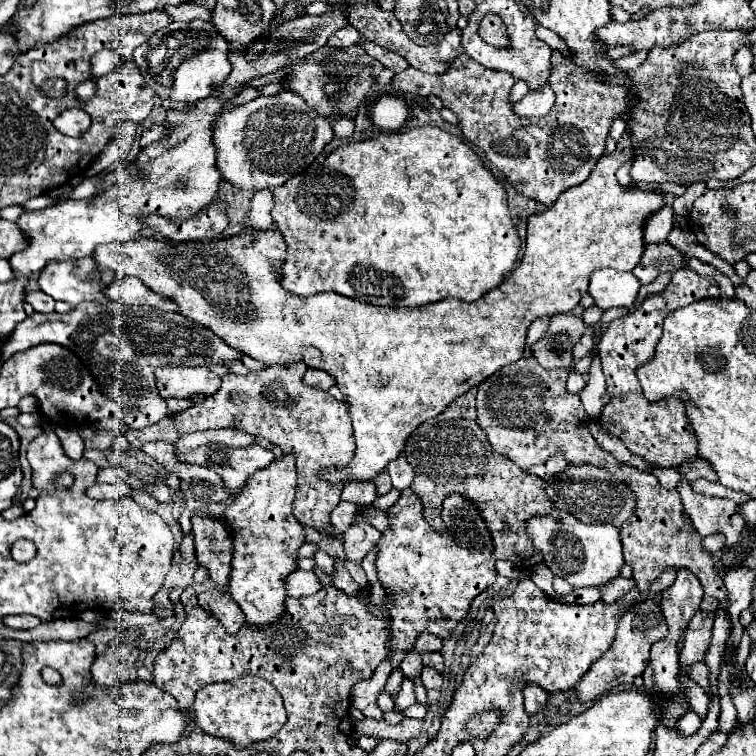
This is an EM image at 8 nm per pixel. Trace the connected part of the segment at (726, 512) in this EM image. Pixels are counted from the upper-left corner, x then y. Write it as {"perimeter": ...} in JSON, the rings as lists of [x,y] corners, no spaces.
{"perimeter":[[[682,478],[676,488],[684,500],[684,510],[688,512],[694,528],[698,532],[724,532],[726,540],[736,542],[746,528],[744,516],[738,512],[738,504],[726,498],[712,498],[696,494],[690,480]]]}

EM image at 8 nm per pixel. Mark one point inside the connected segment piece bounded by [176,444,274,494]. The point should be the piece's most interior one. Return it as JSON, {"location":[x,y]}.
{"location":[234,465]}

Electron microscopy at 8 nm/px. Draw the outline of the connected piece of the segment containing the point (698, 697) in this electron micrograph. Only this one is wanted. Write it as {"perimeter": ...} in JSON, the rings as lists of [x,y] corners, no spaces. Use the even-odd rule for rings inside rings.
{"perimeter":[[[684,672],[680,674],[680,684],[684,688],[684,684],[688,684],[688,688],[692,688],[692,710],[700,716],[700,720],[706,718],[706,710],[708,710],[708,696],[706,690],[700,688],[698,684],[694,684]]]}

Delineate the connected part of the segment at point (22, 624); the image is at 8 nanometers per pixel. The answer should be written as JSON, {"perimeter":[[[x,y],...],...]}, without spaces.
{"perimeter":[[[20,614],[20,616],[4,616],[2,618],[4,626],[8,628],[20,628],[20,630],[28,630],[28,628],[36,628],[40,624],[40,620],[36,616],[30,614]]]}

